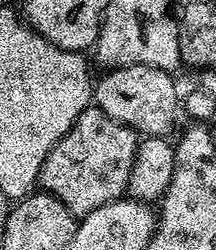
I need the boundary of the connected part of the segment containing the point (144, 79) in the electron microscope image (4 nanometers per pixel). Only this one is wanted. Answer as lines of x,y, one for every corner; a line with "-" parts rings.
125,65
102,72
103,76
93,83
93,103
113,121
129,125
140,136
170,136
175,118
181,115
181,91
175,88
172,72
162,71
149,65

